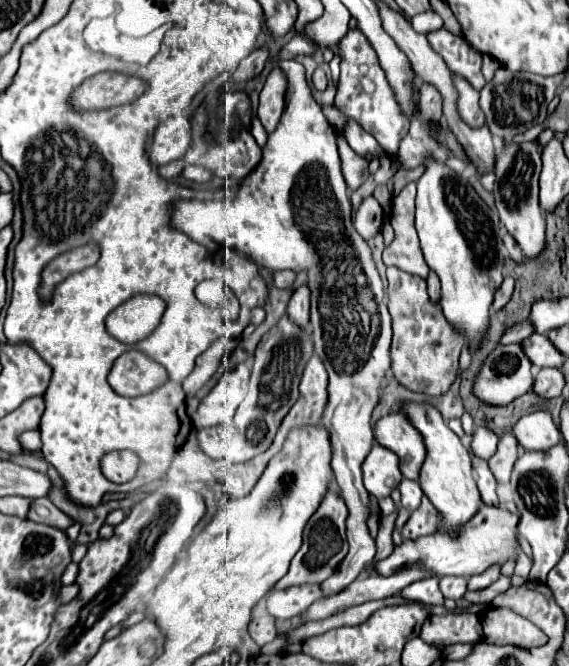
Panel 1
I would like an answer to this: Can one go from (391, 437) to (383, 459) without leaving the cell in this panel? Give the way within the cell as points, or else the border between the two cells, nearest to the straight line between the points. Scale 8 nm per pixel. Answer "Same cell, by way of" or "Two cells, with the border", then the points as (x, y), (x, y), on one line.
Two cells, with the border (374, 442), (381, 444), (398, 455), (404, 478)

